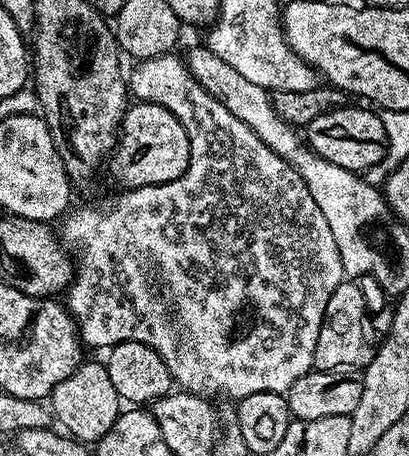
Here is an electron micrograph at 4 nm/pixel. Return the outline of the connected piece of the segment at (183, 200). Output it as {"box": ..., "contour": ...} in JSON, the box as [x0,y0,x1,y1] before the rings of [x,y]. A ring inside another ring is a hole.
{"box":[58,53,346,401],"contour":[[[169,53],[169,54],[164,54],[164,55],[160,55],[160,56],[154,56],[154,57],[153,57],[153,59],[142,59],[142,60],[139,60],[139,62],[137,62],[137,63],[136,63],[136,64],[135,64],[135,66],[137,66],[137,67],[136,67],[136,68],[134,68],[134,69],[133,69],[133,71],[132,71],[132,72],[130,72],[130,73],[129,73],[129,72],[127,72],[127,75],[126,75],[126,82],[127,82],[127,85],[128,85],[128,89],[129,89],[129,92],[131,92],[131,94],[132,94],[132,95],[133,95],[133,96],[135,96],[135,98],[136,98],[136,99],[137,99],[137,100],[139,100],[139,102],[141,102],[141,103],[153,103],[153,104],[154,104],[154,105],[162,105],[162,106],[163,106],[163,107],[165,107],[165,108],[166,108],[166,109],[170,109],[170,113],[174,113],[174,117],[178,117],[178,121],[182,121],[182,129],[186,129],[186,137],[190,137],[190,161],[189,161],[189,162],[188,162],[188,168],[187,168],[187,169],[186,169],[186,173],[182,173],[182,177],[178,177],[178,178],[177,178],[177,179],[175,179],[175,180],[174,180],[174,181],[170,181],[170,182],[169,182],[169,183],[155,183],[155,184],[154,184],[154,185],[150,185],[150,186],[149,186],[149,187],[133,187],[133,188],[131,188],[131,189],[128,189],[128,190],[125,190],[125,191],[124,191],[124,192],[123,192],[123,193],[124,193],[124,194],[125,194],[125,195],[120,195],[120,196],[118,196],[118,197],[117,197],[117,199],[116,199],[116,203],[112,203],[112,204],[110,204],[110,205],[109,205],[109,207],[80,207],[80,208],[78,208],[78,209],[77,209],[77,211],[75,211],[75,209],[72,209],[72,210],[69,210],[69,211],[68,211],[68,212],[67,212],[67,214],[65,214],[65,215],[64,215],[64,216],[63,216],[63,219],[62,219],[62,222],[61,222],[61,223],[60,223],[60,224],[59,224],[59,226],[60,226],[60,225],[61,225],[61,227],[58,227],[58,234],[59,234],[59,236],[60,236],[60,238],[61,238],[61,240],[62,240],[62,242],[63,242],[63,244],[64,244],[64,246],[65,246],[65,248],[67,248],[67,250],[68,250],[68,251],[69,251],[69,252],[72,252],[72,253],[75,253],[75,254],[76,254],[76,255],[77,255],[77,256],[78,256],[78,266],[77,266],[77,267],[76,267],[76,268],[75,268],[75,271],[74,271],[74,278],[73,278],[73,280],[72,280],[72,282],[71,282],[71,283],[69,283],[69,284],[68,284],[68,286],[67,286],[67,288],[66,288],[66,296],[67,296],[67,295],[68,295],[68,299],[67,299],[67,298],[66,298],[66,306],[67,306],[67,308],[68,308],[68,311],[69,311],[69,313],[71,313],[71,315],[72,315],[72,319],[73,319],[73,321],[74,321],[74,322],[76,322],[76,330],[77,330],[77,331],[79,331],[79,332],[80,332],[80,341],[81,341],[81,344],[83,344],[83,346],[84,346],[84,347],[85,347],[85,348],[88,348],[88,347],[104,347],[104,348],[103,348],[103,349],[111,349],[111,348],[114,348],[114,347],[117,347],[117,345],[118,345],[118,344],[119,344],[119,343],[125,343],[125,342],[126,342],[126,341],[138,341],[138,342],[139,342],[139,343],[141,343],[141,344],[142,344],[142,345],[150,345],[150,349],[154,349],[154,353],[158,353],[158,357],[162,357],[162,361],[166,361],[166,369],[170,369],[170,373],[171,373],[171,374],[172,374],[172,381],[173,381],[173,384],[175,384],[175,386],[176,386],[176,387],[177,387],[177,388],[180,388],[180,389],[183,389],[183,390],[186,390],[186,391],[189,391],[189,392],[190,392],[190,393],[191,393],[191,395],[202,395],[202,396],[205,396],[205,397],[213,397],[213,396],[212,396],[212,395],[224,395],[224,396],[220,396],[220,397],[227,397],[227,398],[228,398],[228,399],[229,399],[229,400],[232,400],[232,401],[239,401],[239,400],[242,400],[242,399],[245,399],[245,398],[246,398],[246,397],[250,397],[250,393],[266,393],[266,392],[267,392],[267,391],[278,391],[278,392],[281,392],[281,393],[284,393],[284,392],[287,392],[287,389],[288,389],[288,387],[289,387],[289,386],[290,386],[290,385],[294,385],[294,381],[298,381],[298,377],[302,377],[302,376],[303,376],[303,375],[304,375],[304,374],[305,374],[305,373],[307,373],[307,372],[308,372],[308,371],[311,371],[311,370],[313,370],[313,366],[312,366],[312,362],[313,362],[313,361],[314,361],[314,349],[315,349],[315,348],[316,348],[316,346],[317,346],[317,345],[318,345],[318,333],[319,333],[319,332],[320,332],[320,330],[321,330],[321,329],[322,329],[322,321],[323,321],[323,320],[324,320],[324,314],[325,314],[325,313],[326,313],[326,305],[327,305],[327,304],[328,304],[328,302],[329,302],[329,301],[330,301],[330,297],[331,297],[331,296],[332,296],[332,294],[333,294],[333,293],[334,293],[334,289],[338,289],[338,285],[339,285],[339,284],[340,284],[340,283],[342,283],[342,282],[345,282],[345,279],[346,279],[346,276],[345,276],[345,274],[344,274],[344,270],[343,270],[343,269],[342,269],[342,257],[338,257],[338,244],[337,244],[337,243],[335,243],[335,241],[334,241],[334,233],[330,233],[330,225],[326,225],[326,217],[322,217],[322,209],[318,209],[318,204],[316,204],[316,202],[314,202],[314,197],[310,197],[310,189],[306,189],[306,181],[302,181],[302,177],[301,177],[301,176],[300,176],[300,175],[299,175],[299,174],[298,174],[298,172],[297,172],[297,171],[296,171],[296,170],[295,170],[295,169],[293,169],[293,168],[292,168],[292,166],[291,166],[291,165],[289,165],[289,163],[287,163],[287,161],[285,161],[285,159],[283,159],[283,158],[282,158],[282,157],[278,157],[278,153],[274,153],[274,152],[273,152],[273,151],[271,151],[271,150],[270,150],[270,148],[269,148],[269,147],[268,147],[268,146],[266,146],[266,145],[265,145],[265,143],[263,143],[263,141],[261,141],[261,139],[259,139],[259,138],[258,138],[258,136],[256,136],[256,135],[255,135],[255,133],[254,133],[254,132],[253,132],[253,131],[252,131],[252,130],[250,130],[250,128],[248,128],[248,127],[247,127],[247,126],[246,126],[246,125],[242,125],[242,121],[238,121],[238,117],[234,117],[234,113],[230,113],[230,109],[226,109],[226,105],[222,105],[222,101],[218,101],[218,100],[217,100],[217,99],[215,99],[215,98],[214,98],[214,97],[210,97],[210,93],[209,93],[209,92],[208,92],[208,90],[207,90],[207,89],[205,89],[205,88],[204,88],[204,86],[203,86],[203,85],[202,85],[202,84],[200,84],[200,83],[199,83],[199,82],[198,82],[198,80],[196,80],[196,79],[195,79],[195,78],[194,78],[194,76],[193,76],[193,75],[192,75],[192,74],[191,74],[191,73],[190,73],[190,69],[189,69],[189,68],[188,68],[188,64],[187,64],[187,62],[185,62],[185,60],[184,60],[184,59],[183,59],[183,58],[181,58],[181,56],[180,56],[180,59],[179,59],[179,57],[178,57],[178,56],[177,56],[177,55],[178,55],[178,54],[176,54],[176,53]],[[151,263],[152,263],[152,267],[153,267],[153,269],[154,269],[154,270],[156,270],[156,275],[157,275],[157,277],[158,277],[158,278],[160,278],[160,279],[161,279],[161,281],[162,281],[162,282],[164,282],[164,287],[165,287],[165,289],[166,289],[166,290],[168,290],[168,295],[169,295],[169,297],[170,297],[170,298],[172,298],[172,307],[173,307],[173,309],[174,309],[174,310],[176,310],[176,319],[172,319],[172,315],[171,315],[171,313],[170,313],[170,312],[168,312],[168,307],[167,307],[167,305],[166,305],[166,304],[164,304],[164,303],[163,303],[163,301],[162,301],[162,300],[160,300],[160,299],[159,299],[159,297],[158,297],[158,296],[156,296],[156,287],[155,287],[155,285],[154,285],[154,284],[152,284],[152,275],[151,275],[151,273],[150,273],[150,272],[148,272],[148,266],[150,266],[150,265],[151,265]]]}

